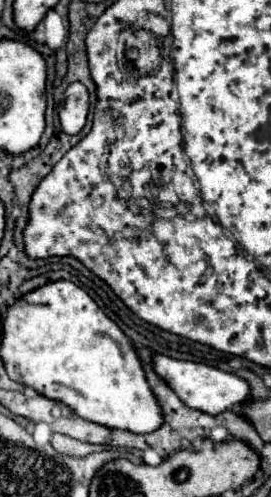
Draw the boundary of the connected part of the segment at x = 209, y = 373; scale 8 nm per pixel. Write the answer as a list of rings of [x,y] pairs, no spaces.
[[[154,354],[154,368],[156,368],[158,376],[162,376],[170,384],[170,388],[180,396],[180,400],[186,406],[208,412],[208,414],[226,412],[232,406],[246,402],[246,398],[250,396],[250,384],[244,378],[218,370],[214,366],[188,362],[188,360],[174,360],[174,358],[168,358],[162,354]]]

